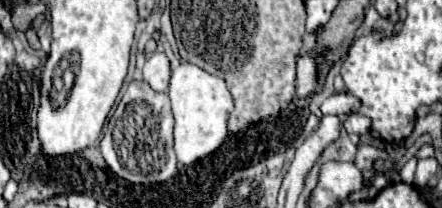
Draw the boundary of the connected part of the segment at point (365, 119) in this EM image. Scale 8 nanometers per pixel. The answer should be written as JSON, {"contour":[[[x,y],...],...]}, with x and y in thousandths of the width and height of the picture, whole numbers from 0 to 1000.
{"contour":[[[794,548],[781,587],[776,587],[781,625],[790,644],[830,644],[839,625],[839,577],[835,558],[817,558],[817,548]]]}

